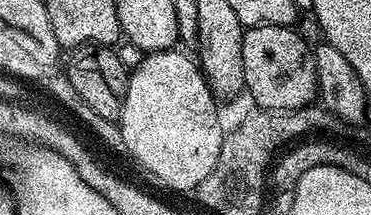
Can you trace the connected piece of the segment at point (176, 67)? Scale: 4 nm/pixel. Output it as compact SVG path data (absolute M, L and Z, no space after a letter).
M180 49L145 54L141 64L132 69L128 76L128 88L118 124L124 151L128 150L158 182L165 183L170 190L192 193L214 169L226 127L220 124L220 115L216 112L217 96L209 89L197 60L189 55L183 55Z

